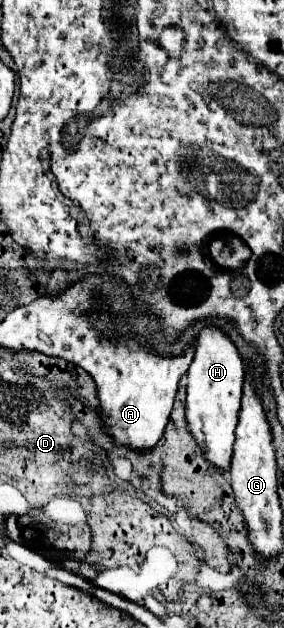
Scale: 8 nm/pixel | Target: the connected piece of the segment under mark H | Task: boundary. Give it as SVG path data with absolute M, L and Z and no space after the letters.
M205 327L199 335L199 345L189 367L189 391L185 403L185 421L187 429L205 453L207 461L213 463L221 473L225 473L231 465L235 427L241 411L241 395L243 395L243 363L237 347L229 341L229 337L213 327Z

